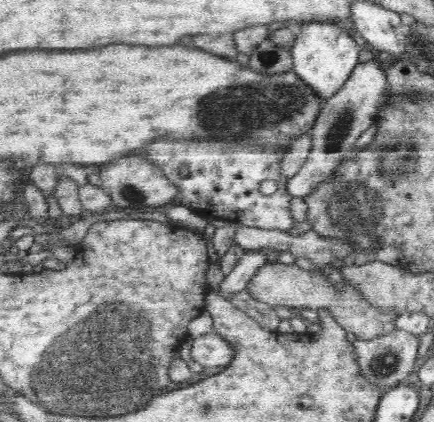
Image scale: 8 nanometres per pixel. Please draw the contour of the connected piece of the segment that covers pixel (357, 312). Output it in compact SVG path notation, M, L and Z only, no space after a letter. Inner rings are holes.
M266 263L256 269L254 277L248 281L246 288L253 298L274 308L284 305L288 308L308 307L317 312L318 309L325 309L333 317L335 323L347 332L354 333L358 340L371 340L390 333L395 329L396 324L394 323L399 316L392 310L374 308L356 286L346 283L346 287L338 293L338 289L330 285L330 281L324 277L324 271L322 273L316 271L314 275L299 266L296 267L296 264Z

